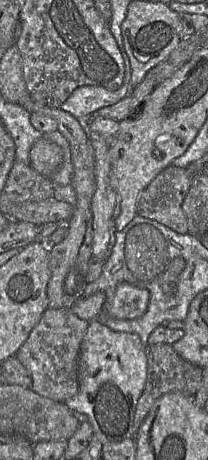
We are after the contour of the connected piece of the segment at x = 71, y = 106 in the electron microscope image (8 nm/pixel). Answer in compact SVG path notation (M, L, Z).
M129 60L126 68L126 84L124 87L109 90L100 86L81 86L76 88L59 108L70 113L76 119L88 123L96 111L119 102L129 93L131 80Z

